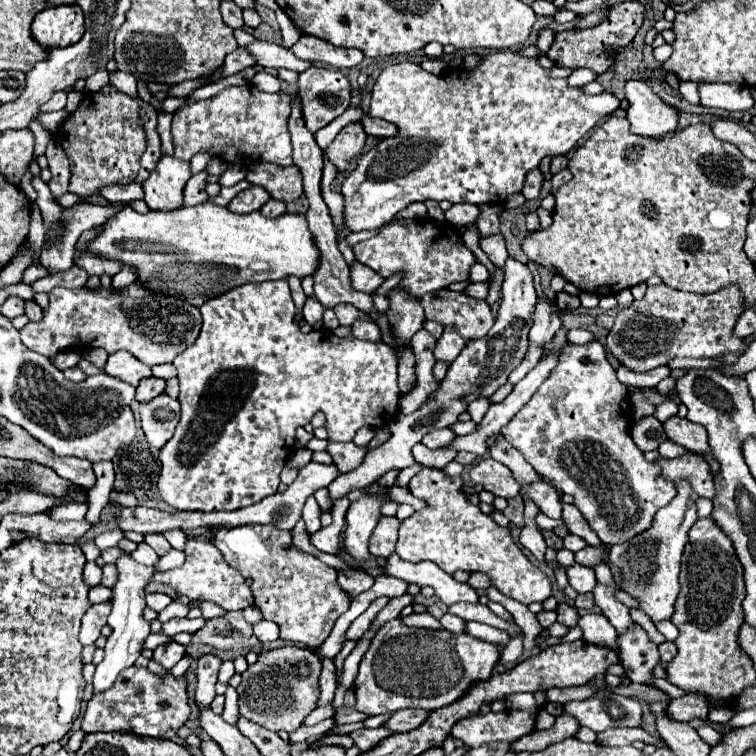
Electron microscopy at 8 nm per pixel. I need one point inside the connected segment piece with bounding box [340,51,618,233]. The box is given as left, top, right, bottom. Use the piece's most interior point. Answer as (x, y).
(472, 136)

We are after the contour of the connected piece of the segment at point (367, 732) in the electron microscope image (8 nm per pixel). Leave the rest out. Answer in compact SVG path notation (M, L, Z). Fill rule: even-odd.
M378 727L378 729L358 729L358 731L352 731L350 733L350 737L354 739L354 745L358 749L364 749L364 751L372 749L374 745L378 745L388 735L392 735L392 731L386 729L386 727Z

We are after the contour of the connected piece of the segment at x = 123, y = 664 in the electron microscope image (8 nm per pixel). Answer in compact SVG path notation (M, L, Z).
M128 553L118 559L116 567L118 567L118 583L112 589L114 605L112 605L112 613L108 617L108 625L114 631L108 637L108 643L104 647L106 655L104 655L102 663L96 665L96 673L94 673L94 681L92 681L94 693L100 693L100 691L106 691L108 687L112 687L112 683L116 683L120 671L124 671L124 669L128 669L128 667L132 667L136 663L136 659L142 655L144 641L150 635L150 623L142 617L142 609L146 607L144 587L148 585L154 569L132 561L132 557Z

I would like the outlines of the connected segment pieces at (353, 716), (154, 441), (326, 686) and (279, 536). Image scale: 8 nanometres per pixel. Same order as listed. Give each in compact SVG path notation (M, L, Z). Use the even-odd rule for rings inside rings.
M340 707L338 711L336 711L334 717L338 717L338 719L336 719L338 725L361 722L368 718L366 714L356 711L355 708L344 709L343 707Z
M158 395L148 403L140 403L140 421L146 439L152 447L162 449L164 443L174 435L176 423L180 419L180 403L172 397Z
M324 659L322 661L322 681L320 681L320 697L318 697L318 707L330 705L334 699L336 691L336 675L334 675L334 661Z
M240 525L240 527L216 527L214 531L214 545L222 551L224 561L238 569L244 577L252 579L250 587L256 597L256 605L264 613L264 619L274 621L280 625L280 637L294 641L294 643L304 643L308 649L316 651L316 647L330 635L336 619L348 611L350 599L348 595L338 587L336 583L336 569L324 565L318 561L314 555L300 553L292 547L292 537L290 531L282 531L274 525Z

